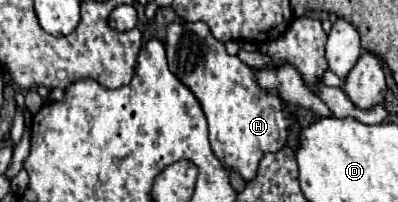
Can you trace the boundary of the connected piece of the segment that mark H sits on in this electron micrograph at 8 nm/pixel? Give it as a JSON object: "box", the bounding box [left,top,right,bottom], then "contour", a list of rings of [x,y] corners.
{"box":[165,21,297,181],"contour":[[[203,21],[171,23],[167,27],[165,47],[167,47],[167,59],[169,59],[171,73],[177,75],[177,79],[183,81],[193,91],[193,95],[199,99],[199,103],[203,107],[203,113],[205,113],[207,123],[209,123],[209,143],[211,143],[215,157],[225,167],[239,171],[239,175],[245,181],[253,179],[257,173],[259,161],[267,153],[273,153],[273,151],[277,153],[279,149],[283,149],[287,145],[287,137],[291,133],[291,127],[297,121],[295,113],[287,107],[287,101],[279,95],[273,95],[269,89],[261,89],[255,81],[255,73],[259,69],[243,63],[237,55],[229,55],[225,45],[211,35],[207,23],[203,23]]]}

